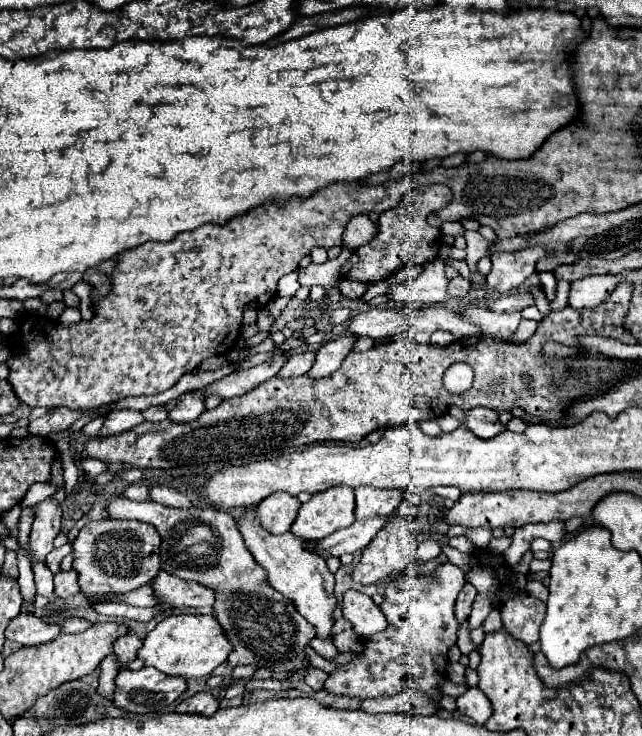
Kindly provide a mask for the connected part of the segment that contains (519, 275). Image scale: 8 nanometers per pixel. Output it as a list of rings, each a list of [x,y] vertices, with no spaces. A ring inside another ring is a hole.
[[[529,247],[517,253],[491,255],[493,267],[487,275],[487,291],[503,295],[517,289],[529,275],[535,273],[535,263],[543,255],[545,251],[541,247]]]

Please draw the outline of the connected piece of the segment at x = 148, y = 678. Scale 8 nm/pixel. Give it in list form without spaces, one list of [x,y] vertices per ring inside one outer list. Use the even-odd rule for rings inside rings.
[[[143,667],[139,671],[119,669],[113,703],[129,713],[161,713],[185,689],[187,681],[183,677],[163,675],[153,667]]]

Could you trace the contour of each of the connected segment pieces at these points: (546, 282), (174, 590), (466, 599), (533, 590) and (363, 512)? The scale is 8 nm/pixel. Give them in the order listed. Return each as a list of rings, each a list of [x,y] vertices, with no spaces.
[[[536,272],[543,290],[545,291],[546,297],[549,301],[553,301],[555,298],[555,291],[557,281],[552,272]]]
[[[159,571],[151,581],[151,589],[161,605],[169,607],[205,607],[213,605],[215,593],[195,581],[183,581],[175,575]]]
[[[467,581],[465,587],[461,589],[459,597],[457,597],[457,603],[455,603],[455,615],[457,615],[459,625],[467,621],[467,617],[469,617],[469,613],[471,613],[471,605],[473,605],[473,601],[475,601],[475,595],[477,595],[475,587]]]
[[[541,581],[528,582],[525,590],[528,594],[546,602],[549,596],[548,588]]]
[[[357,487],[355,489],[355,519],[369,517],[389,517],[403,499],[399,489],[375,489],[375,487]]]

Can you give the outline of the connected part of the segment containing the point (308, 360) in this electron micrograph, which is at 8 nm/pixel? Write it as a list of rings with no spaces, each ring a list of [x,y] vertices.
[[[305,351],[305,353],[297,353],[293,357],[289,357],[289,361],[281,367],[281,371],[277,373],[279,377],[295,377],[295,375],[305,375],[311,367],[315,359],[315,351]]]

